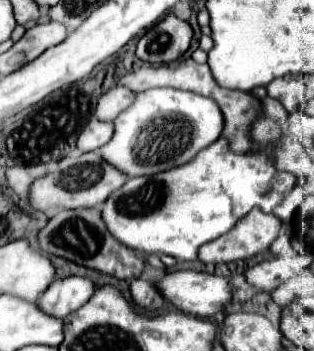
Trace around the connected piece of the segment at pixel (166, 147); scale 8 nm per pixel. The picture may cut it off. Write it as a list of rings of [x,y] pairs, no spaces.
[[[152,88],[136,94],[134,104],[114,120],[114,136],[100,152],[130,178],[150,176],[190,162],[202,148],[218,140],[222,130],[224,116],[212,98],[186,90]]]

